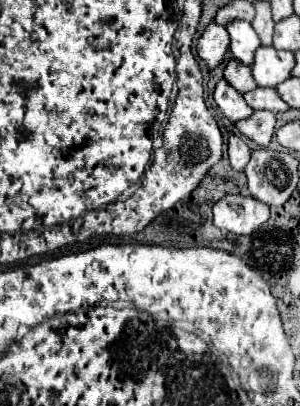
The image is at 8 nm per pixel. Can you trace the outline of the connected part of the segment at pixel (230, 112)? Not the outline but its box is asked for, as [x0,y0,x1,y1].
[214,80,252,124]

